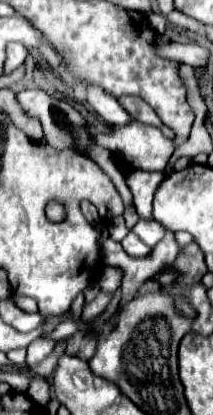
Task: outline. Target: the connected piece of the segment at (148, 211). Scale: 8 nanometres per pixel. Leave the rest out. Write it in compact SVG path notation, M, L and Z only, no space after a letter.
M132 170L126 178L126 184L134 196L136 212L142 220L152 220L152 198L162 178L164 178L162 172L154 174L154 172L144 172L144 170Z

